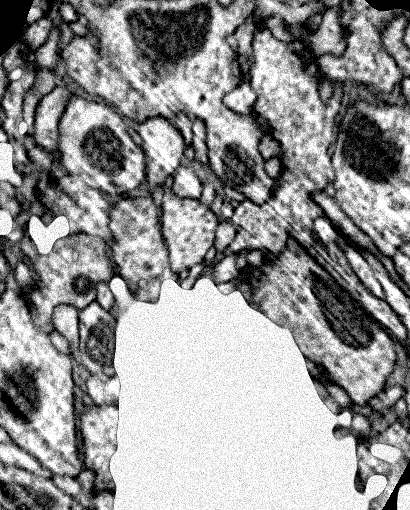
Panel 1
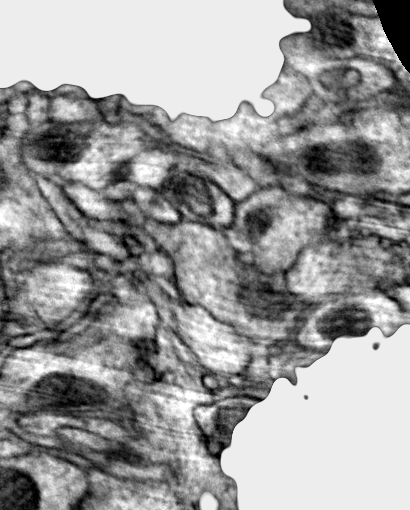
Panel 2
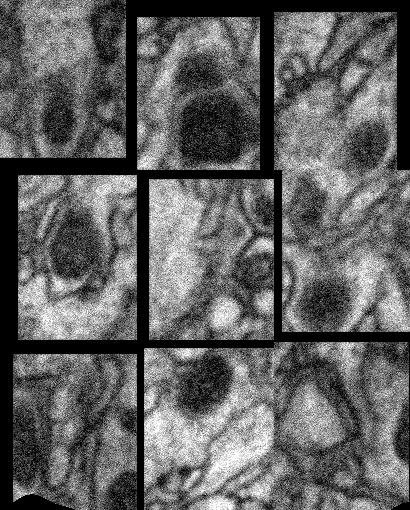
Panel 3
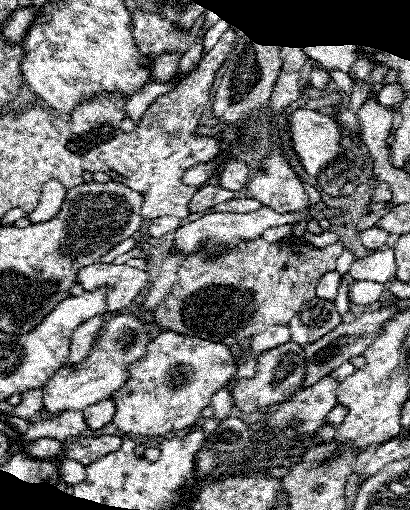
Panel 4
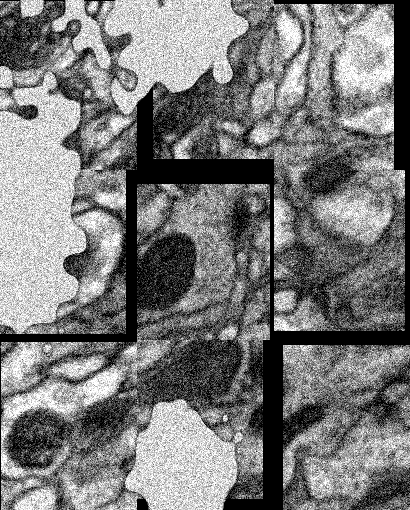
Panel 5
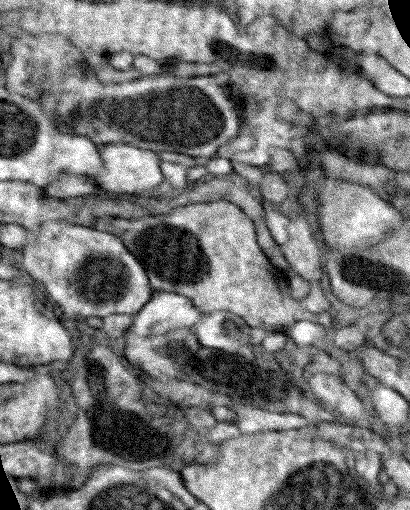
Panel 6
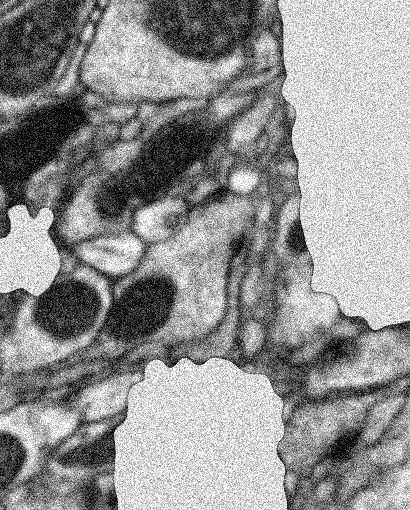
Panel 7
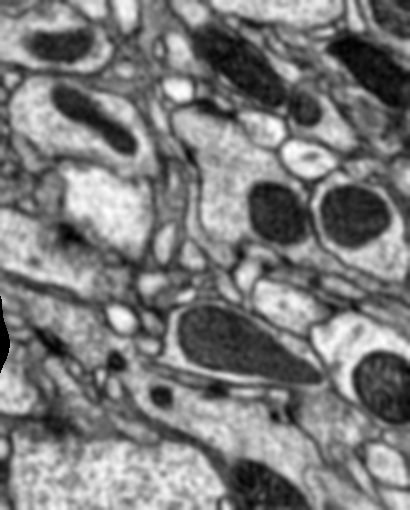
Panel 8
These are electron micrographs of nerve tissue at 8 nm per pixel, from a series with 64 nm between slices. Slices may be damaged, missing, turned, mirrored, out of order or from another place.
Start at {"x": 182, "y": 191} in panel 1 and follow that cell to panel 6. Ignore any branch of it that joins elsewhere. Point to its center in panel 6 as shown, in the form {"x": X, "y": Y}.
{"x": 211, "y": 252}

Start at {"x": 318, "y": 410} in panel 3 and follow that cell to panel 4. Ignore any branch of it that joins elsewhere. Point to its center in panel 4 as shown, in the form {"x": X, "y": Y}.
{"x": 313, "y": 136}

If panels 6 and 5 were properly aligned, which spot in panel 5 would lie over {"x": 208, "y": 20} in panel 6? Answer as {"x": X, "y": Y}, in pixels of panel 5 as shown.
{"x": 255, "y": 459}

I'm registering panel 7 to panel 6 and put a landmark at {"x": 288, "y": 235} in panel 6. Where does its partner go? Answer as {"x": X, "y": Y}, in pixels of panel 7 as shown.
{"x": 255, "y": 283}

